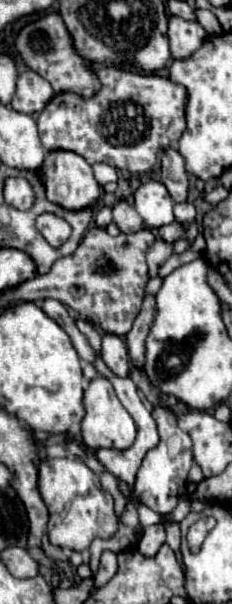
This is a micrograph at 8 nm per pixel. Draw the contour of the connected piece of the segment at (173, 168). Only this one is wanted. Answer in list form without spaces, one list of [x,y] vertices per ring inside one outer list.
[[[168,147],[162,153],[162,183],[176,203],[186,201],[188,175],[184,169],[184,157],[174,147]]]

